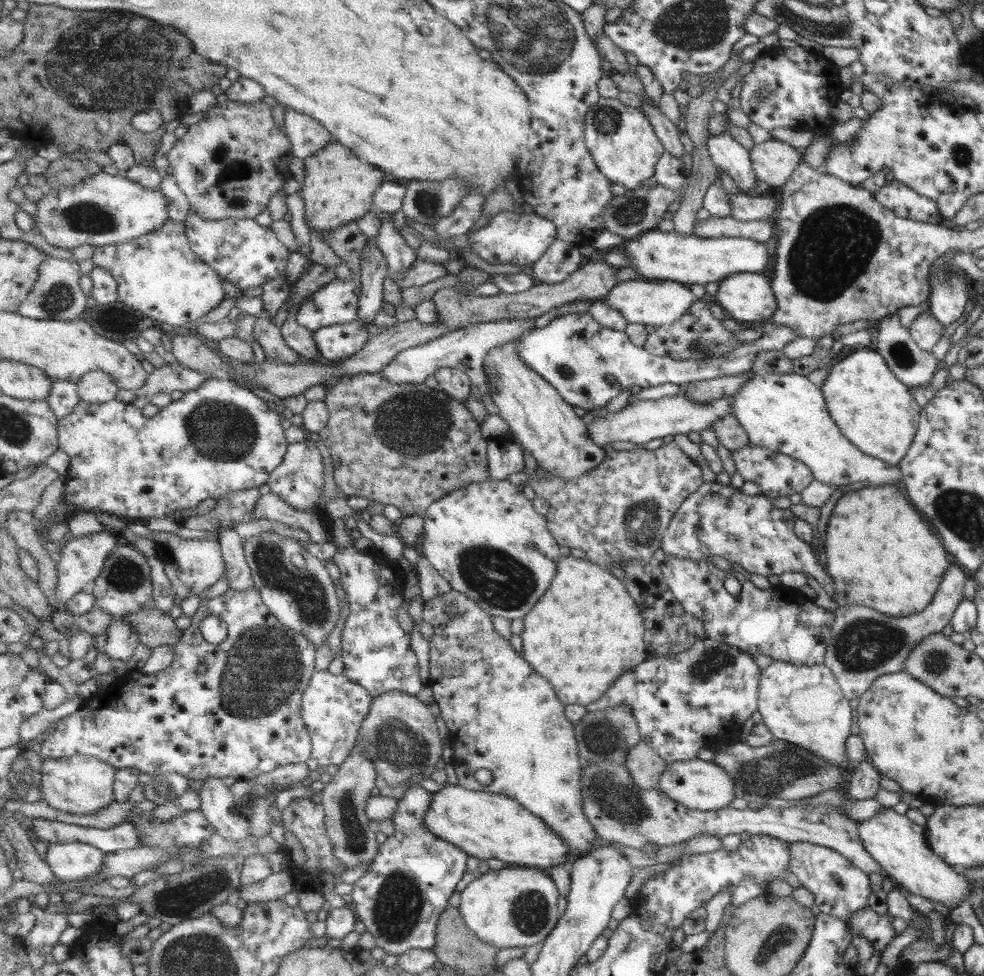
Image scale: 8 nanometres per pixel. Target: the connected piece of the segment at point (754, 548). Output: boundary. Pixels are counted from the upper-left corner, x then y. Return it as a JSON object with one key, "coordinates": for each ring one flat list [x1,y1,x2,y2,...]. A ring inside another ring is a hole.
{"coordinates":[[706,482,684,501,666,534,662,549,666,559,680,557,696,562,710,559,715,554,740,564,748,573,766,577,780,576,784,572,802,572,818,580,832,597,836,594,834,582,822,568,810,543,794,534,795,518,790,509,774,508,771,499,764,494,748,495,731,484]]}

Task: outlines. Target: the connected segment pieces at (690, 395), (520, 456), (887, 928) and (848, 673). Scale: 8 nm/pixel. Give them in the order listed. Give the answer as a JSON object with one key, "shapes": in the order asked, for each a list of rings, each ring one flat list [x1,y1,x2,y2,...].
{"shapes":[[[750,370,744,374,690,382,686,396,691,402,698,405,708,405,719,399,732,398,752,373,754,373,753,370]],[[506,437,489,441,489,460,492,478,506,480,514,473,526,472,523,446]],[[870,907,860,910,846,923,852,936,864,936,875,947,875,954,886,954,888,944,895,938,895,930,888,915,879,916]],[[952,562,930,604,922,611,905,617,891,617,858,604,838,605,823,664,836,678,844,698,859,698,878,676,904,671,906,658,918,646,918,642,930,634,941,633,943,628,951,624,954,611,964,596,962,590,966,580,962,567]]]}

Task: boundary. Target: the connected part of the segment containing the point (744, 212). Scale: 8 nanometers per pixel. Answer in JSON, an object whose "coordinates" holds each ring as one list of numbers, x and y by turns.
{"coordinates":[[729,194,728,201,732,205,730,216,743,221,768,219,778,209,776,196,748,196,746,194]]}

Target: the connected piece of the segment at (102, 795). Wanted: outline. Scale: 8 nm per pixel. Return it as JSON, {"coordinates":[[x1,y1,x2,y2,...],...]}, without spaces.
{"coordinates":[[77,755,66,758,42,758,44,770,41,798,68,814,94,814,117,800,115,782,119,769,98,757]]}

